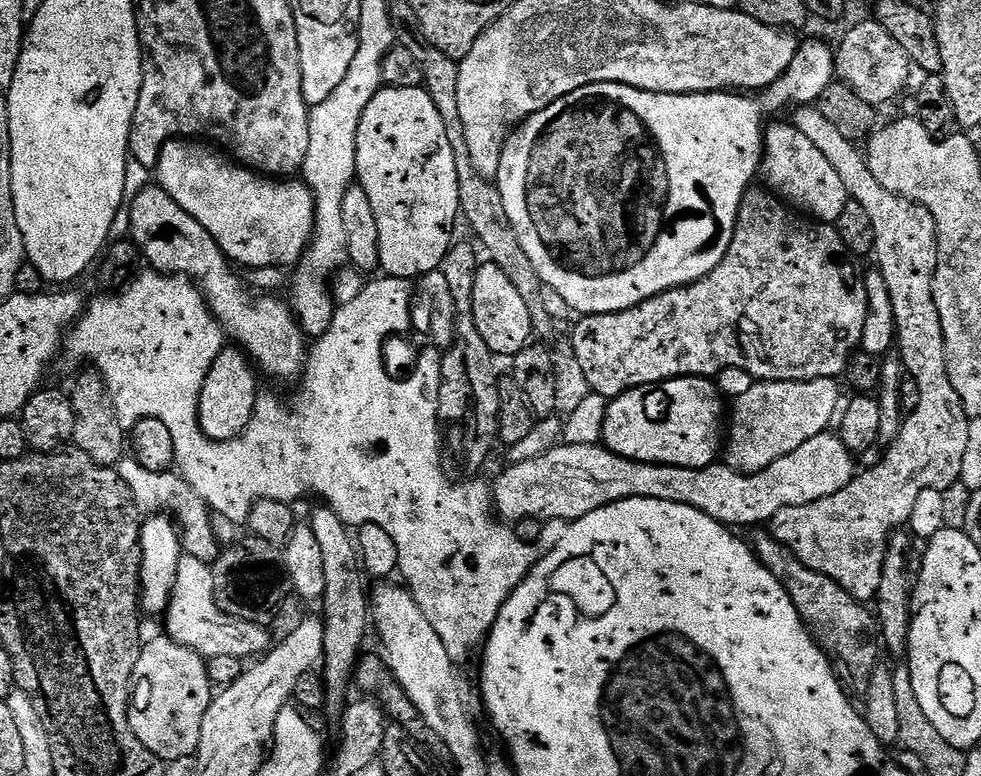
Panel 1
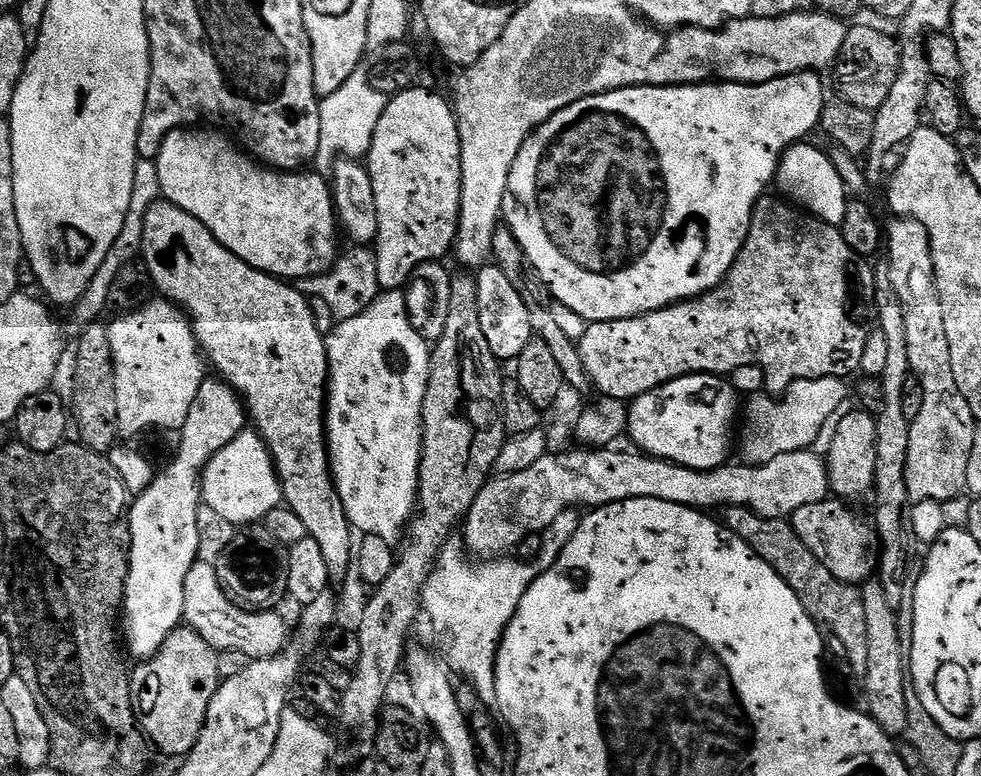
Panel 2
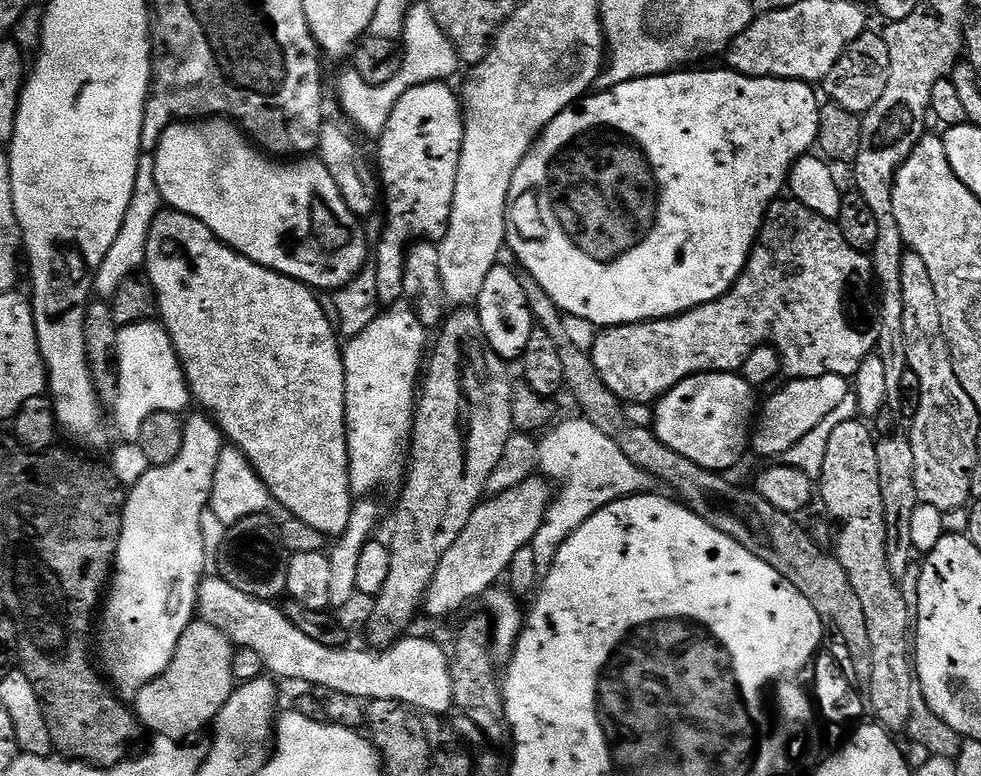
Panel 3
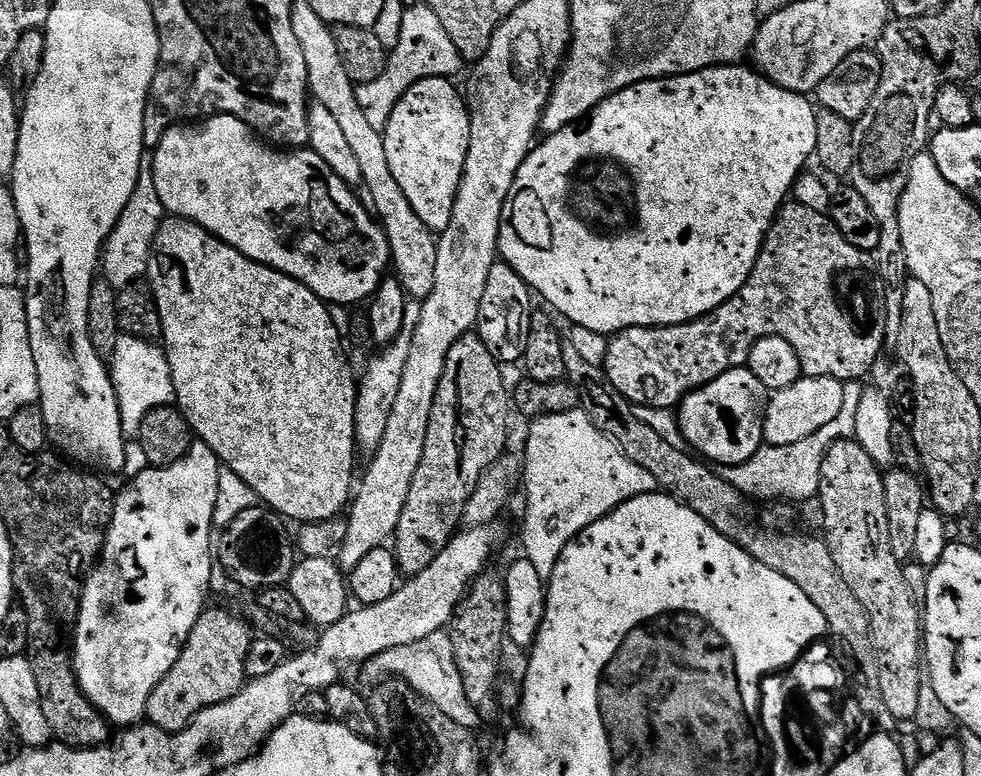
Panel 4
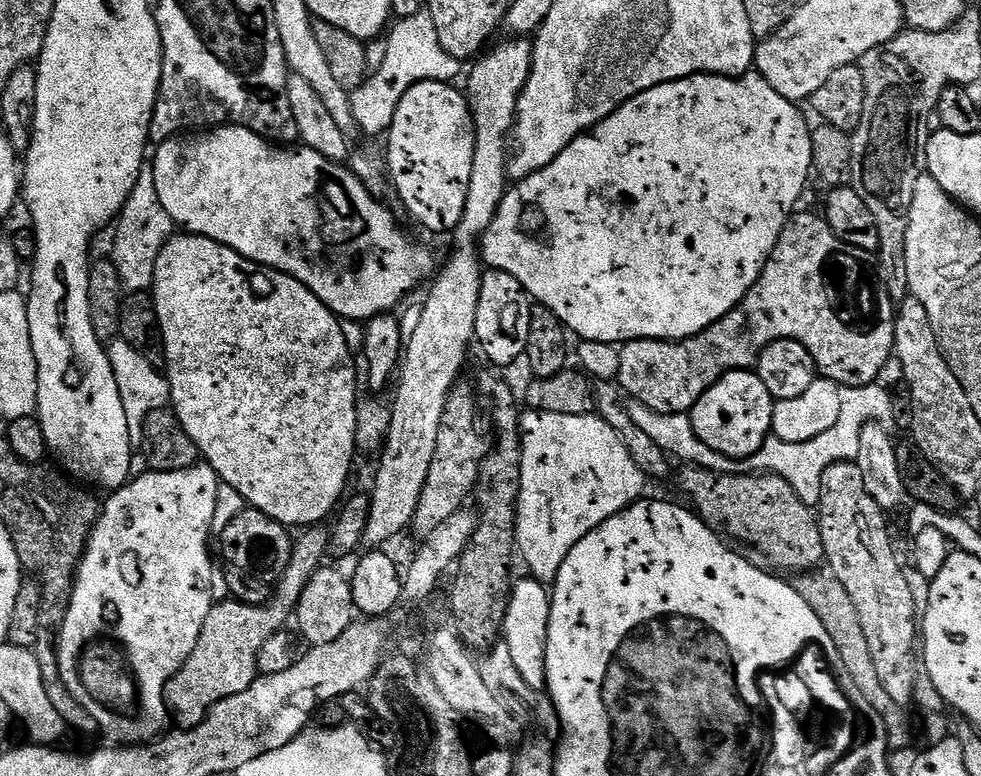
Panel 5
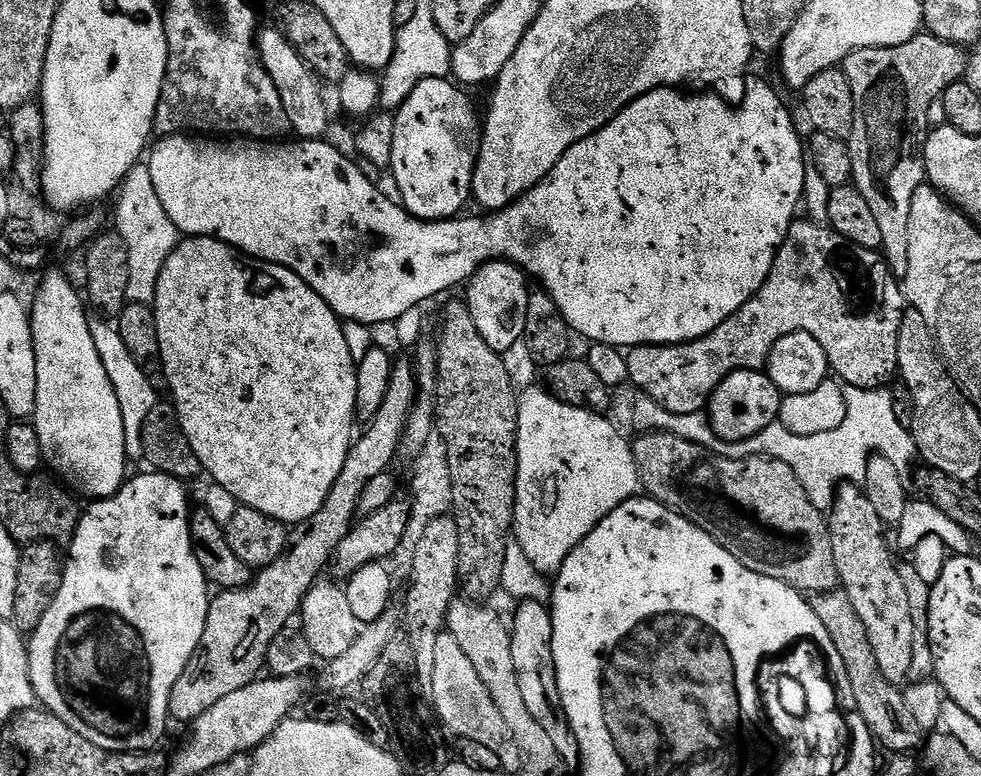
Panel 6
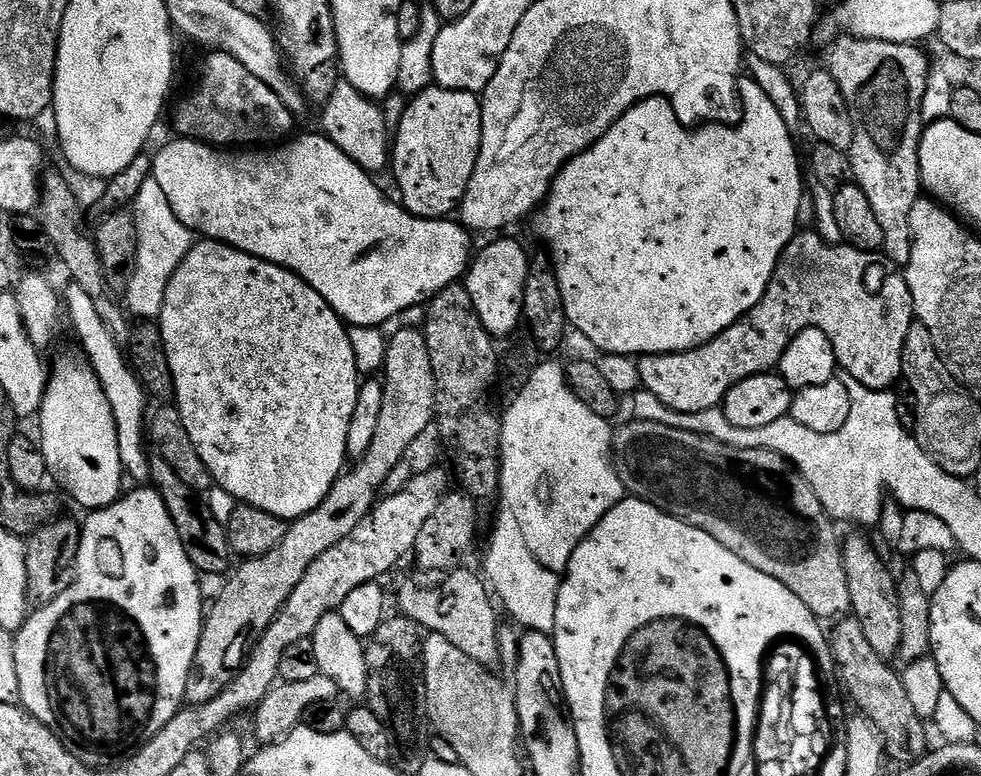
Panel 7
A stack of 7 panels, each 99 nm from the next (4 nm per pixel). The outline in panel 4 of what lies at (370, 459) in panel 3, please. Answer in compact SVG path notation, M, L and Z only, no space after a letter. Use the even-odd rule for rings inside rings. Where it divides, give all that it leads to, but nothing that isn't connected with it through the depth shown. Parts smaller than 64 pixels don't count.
M409 299L406 306L406 318L404 319L404 331L400 333L392 344L387 345L368 364L368 369L358 380L356 393L356 442L361 449L368 454L375 453L377 446L382 442L382 434L385 433L386 422L390 416L390 410L394 406L394 398L398 396L398 386L402 378L402 369L406 366L406 354L410 352L412 332L420 317L421 301Z

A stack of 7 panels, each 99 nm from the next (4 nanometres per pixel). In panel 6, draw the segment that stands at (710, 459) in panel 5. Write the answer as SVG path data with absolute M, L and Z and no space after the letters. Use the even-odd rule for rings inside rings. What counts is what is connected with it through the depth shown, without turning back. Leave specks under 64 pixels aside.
M844 388L846 398L846 422L838 426L838 430L826 430L826 434L810 434L799 436L782 423L766 426L749 440L730 442L718 438L714 434L712 423L704 412L694 414L674 414L645 392L633 391L628 400L628 416L637 429L637 433L669 432L686 442L694 442L698 446L708 448L722 458L741 460L751 456L769 456L775 460L786 462L794 474L798 474L798 482L802 482L802 490L806 490L806 498L819 512L831 513L832 504L836 501L836 490L841 484L864 484L868 460L874 454L885 456L898 469L917 459L916 442L909 429L903 428L894 414L894 400L891 391L874 388Z

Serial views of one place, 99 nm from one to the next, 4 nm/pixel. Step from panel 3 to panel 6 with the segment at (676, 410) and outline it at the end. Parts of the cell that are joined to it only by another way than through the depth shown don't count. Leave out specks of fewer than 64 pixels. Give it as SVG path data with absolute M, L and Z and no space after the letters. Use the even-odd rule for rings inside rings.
M745 370L735 372L724 379L712 391L712 399L708 401L706 415L712 423L714 434L718 438L730 442L742 442L754 438L766 426L777 423L780 415L781 392L776 389L767 371Z

